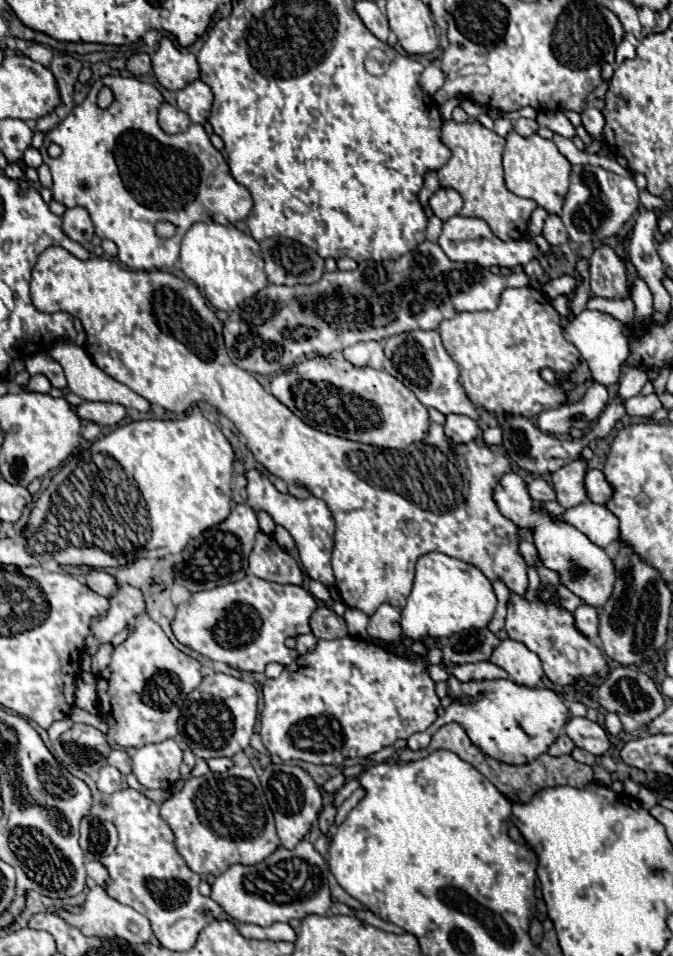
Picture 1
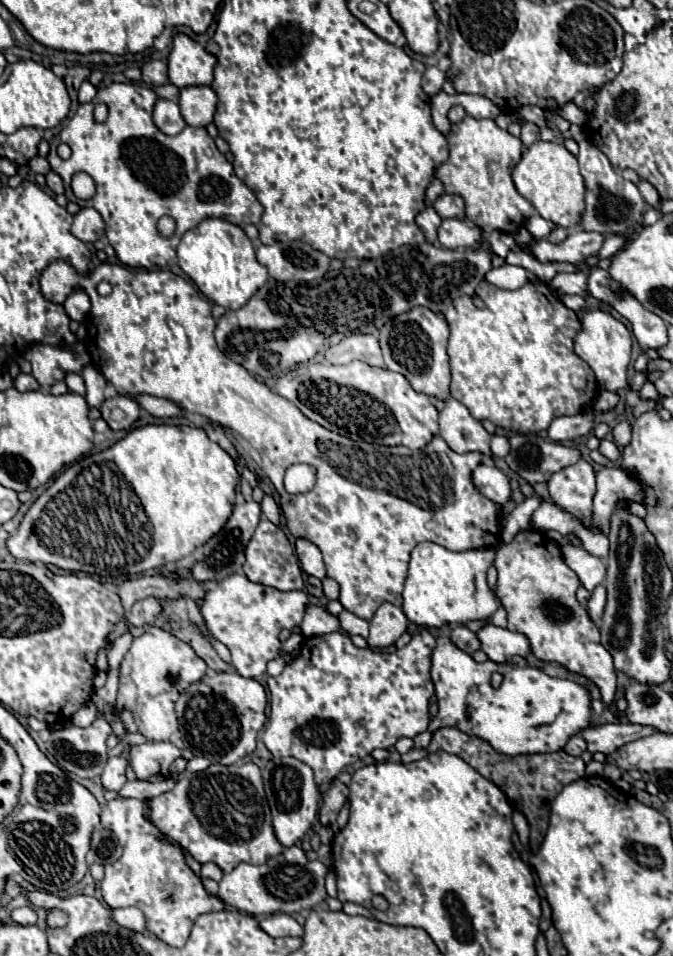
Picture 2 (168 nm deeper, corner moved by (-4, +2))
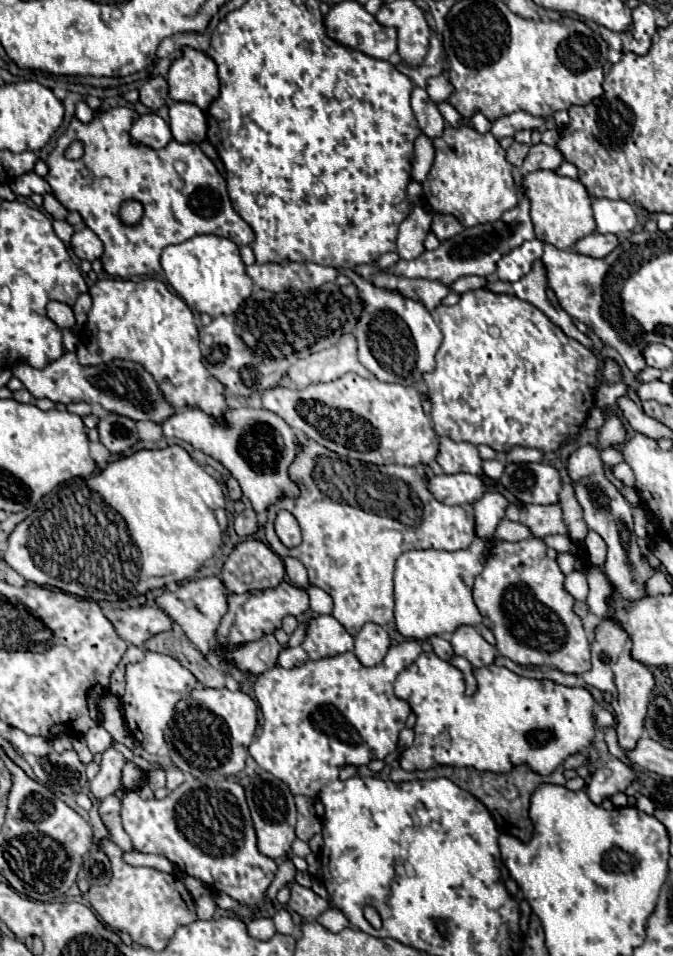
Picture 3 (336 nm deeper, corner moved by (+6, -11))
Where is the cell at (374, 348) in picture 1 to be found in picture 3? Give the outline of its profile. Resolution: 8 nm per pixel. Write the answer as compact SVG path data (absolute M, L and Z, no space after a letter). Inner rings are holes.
M352 334L342 336L342 340L326 350L310 354L304 360L298 360L290 368L290 378L298 388L316 382L330 382L346 372L356 372L362 378L372 378L372 374L360 364L356 352L356 338Z

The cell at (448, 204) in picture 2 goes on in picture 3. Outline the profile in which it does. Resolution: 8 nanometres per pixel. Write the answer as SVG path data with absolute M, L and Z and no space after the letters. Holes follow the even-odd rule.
M436 214L434 220L432 220L432 228L430 230L442 242L442 240L450 240L452 236L460 234L464 228L452 214Z

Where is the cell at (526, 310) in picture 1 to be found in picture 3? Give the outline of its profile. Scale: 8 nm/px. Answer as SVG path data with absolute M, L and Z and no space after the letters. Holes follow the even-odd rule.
M486 288L480 290L468 290L462 294L460 302L454 306L438 306L432 316L438 324L444 340L440 350L436 352L436 368L432 374L424 376L424 382L430 390L430 402L432 402L432 420L434 420L434 430L440 436L450 436L456 442L470 442L474 446L486 444L490 448L494 448L500 454L510 452L514 446L522 446L522 448L540 448L544 452L552 452L558 450L564 444L564 438L570 434L578 434L584 428L584 420L588 416L588 412L594 408L594 392L596 392L596 372L598 372L598 358L586 348L582 346L578 340L566 336L562 332L560 326L556 326L544 312L540 312L534 304L516 298L514 294L494 294Z

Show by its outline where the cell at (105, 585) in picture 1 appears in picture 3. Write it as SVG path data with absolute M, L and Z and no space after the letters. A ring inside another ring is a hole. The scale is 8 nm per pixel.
M216 576L210 578L200 578L200 580L188 580L184 584L180 584L180 588L176 592L164 592L160 596L154 598L154 604L164 610L182 630L184 634L198 646L198 650L212 660L212 640L214 640L214 632L218 628L220 618L226 614L226 594L222 590L222 582Z

